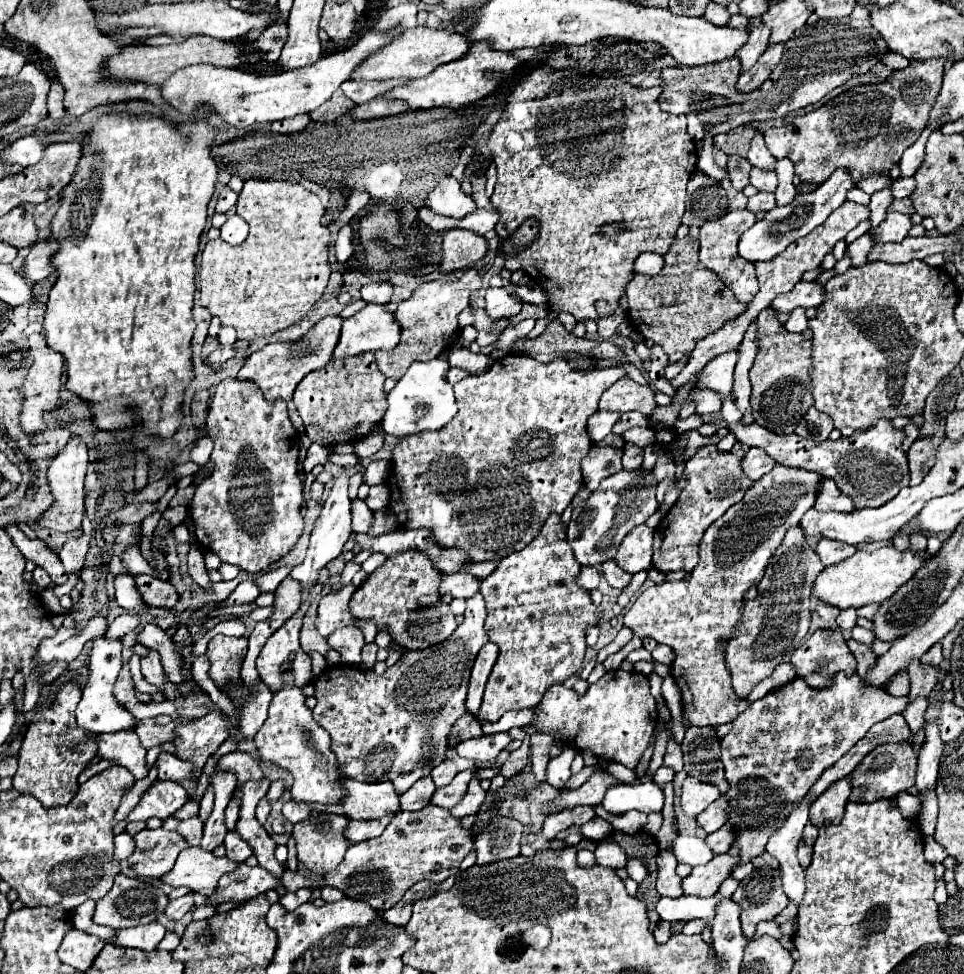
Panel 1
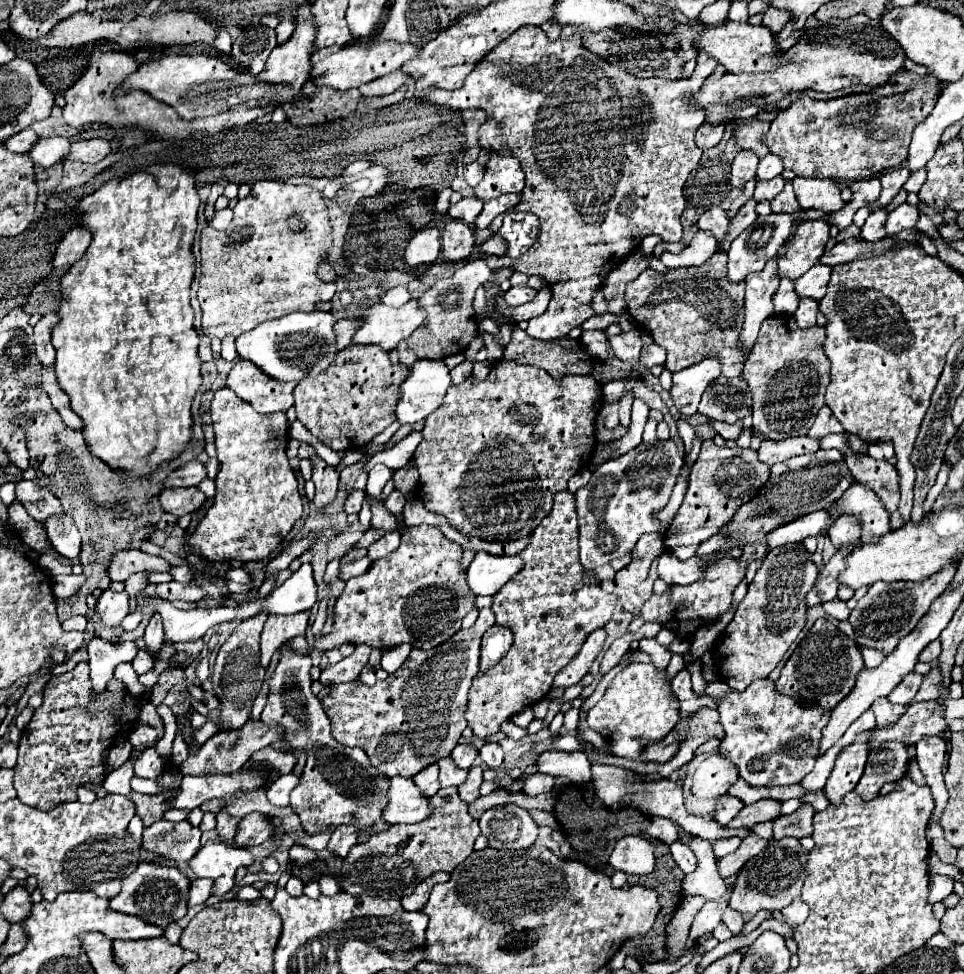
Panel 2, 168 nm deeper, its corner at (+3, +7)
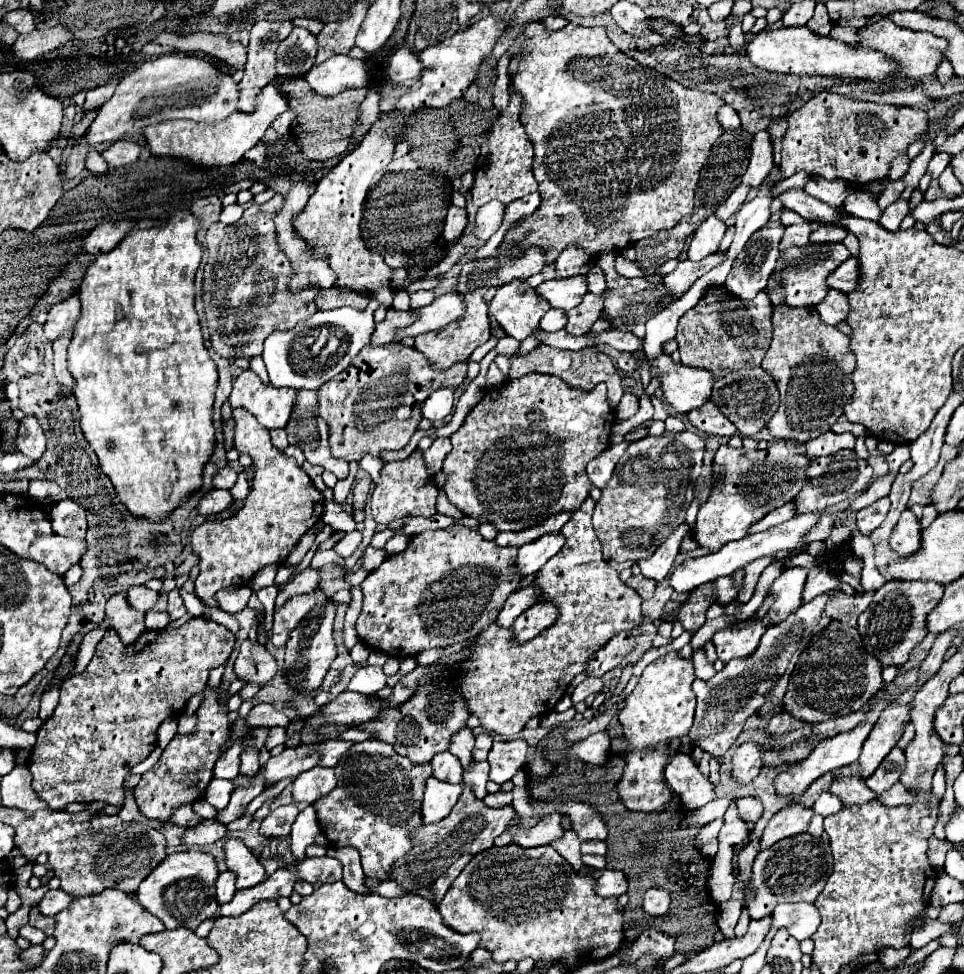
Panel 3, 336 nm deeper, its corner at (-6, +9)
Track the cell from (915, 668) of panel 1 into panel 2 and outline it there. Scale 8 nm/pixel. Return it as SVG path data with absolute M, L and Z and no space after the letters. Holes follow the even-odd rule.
M933 667L931 673L925 675L925 679L921 683L921 689L915 695L915 701L931 701L931 699L939 697L939 685L941 685L941 681L943 681L941 671L937 667Z

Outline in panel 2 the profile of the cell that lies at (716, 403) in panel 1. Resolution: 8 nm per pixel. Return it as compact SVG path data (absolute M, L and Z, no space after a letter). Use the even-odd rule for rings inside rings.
M719 375L703 393L699 413L723 423L737 423L751 413L753 401L743 377L727 379Z

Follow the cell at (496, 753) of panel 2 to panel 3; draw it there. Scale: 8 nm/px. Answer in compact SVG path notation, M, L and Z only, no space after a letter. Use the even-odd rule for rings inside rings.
M496 739L488 763L490 763L490 781L494 783L504 783L514 777L518 769L524 765L524 755L526 755L526 741L522 739L512 739L512 741L500 741Z

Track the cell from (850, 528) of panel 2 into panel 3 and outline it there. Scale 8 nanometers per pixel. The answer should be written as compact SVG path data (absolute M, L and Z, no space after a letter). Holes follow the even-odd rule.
M882 497L882 499L874 501L872 505L860 509L860 511L856 513L856 527L858 527L858 531L860 531L862 535L872 533L872 531L884 521L888 509L890 509L890 499L888 499L888 497Z

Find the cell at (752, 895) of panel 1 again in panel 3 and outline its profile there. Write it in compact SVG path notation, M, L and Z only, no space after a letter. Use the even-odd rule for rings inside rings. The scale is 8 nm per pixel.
M800 833L786 837L774 843L770 849L764 849L756 855L752 877L746 891L746 909L752 919L762 919L774 911L780 903L814 903L820 891L826 885L828 875L832 873L832 855L830 845L822 839L812 837L810 833Z

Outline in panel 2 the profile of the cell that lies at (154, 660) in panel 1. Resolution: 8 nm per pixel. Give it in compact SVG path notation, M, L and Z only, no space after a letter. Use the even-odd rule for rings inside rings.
M155 613L145 629L145 635L143 635L145 643L147 643L147 651L157 651L163 643L163 621L161 621L161 615Z

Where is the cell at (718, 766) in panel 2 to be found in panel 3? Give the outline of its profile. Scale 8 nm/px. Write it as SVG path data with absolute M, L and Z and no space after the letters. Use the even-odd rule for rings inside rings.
M744 743L732 757L732 779L738 785L750 783L760 773L760 745L758 743Z

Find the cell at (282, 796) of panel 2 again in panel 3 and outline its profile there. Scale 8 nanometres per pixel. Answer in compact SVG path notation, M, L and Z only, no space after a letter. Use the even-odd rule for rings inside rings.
M312 767L300 773L292 783L292 799L296 803L312 803L320 795L330 793L336 787L336 777L330 767Z

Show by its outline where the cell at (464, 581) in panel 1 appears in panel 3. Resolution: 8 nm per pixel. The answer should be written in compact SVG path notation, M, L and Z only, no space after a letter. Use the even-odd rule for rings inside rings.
M560 533L542 535L540 539L522 545L516 555L516 573L520 573L520 577L528 577L536 573L550 557L554 557L560 551L562 545L564 539L560 537Z

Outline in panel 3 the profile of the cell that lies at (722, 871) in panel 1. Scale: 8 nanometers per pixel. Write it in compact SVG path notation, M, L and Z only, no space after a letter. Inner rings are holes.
M794 803L786 805L768 821L768 827L760 837L760 849L768 849L780 839L804 833L810 817L812 817L812 809L804 809L802 805L794 805Z

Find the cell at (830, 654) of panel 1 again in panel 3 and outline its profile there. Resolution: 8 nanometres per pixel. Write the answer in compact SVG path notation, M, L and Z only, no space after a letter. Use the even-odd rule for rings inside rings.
M830 621L820 633L812 635L808 647L800 653L782 705L800 721L822 723L858 711L880 689L882 665L864 649L858 629L842 621Z

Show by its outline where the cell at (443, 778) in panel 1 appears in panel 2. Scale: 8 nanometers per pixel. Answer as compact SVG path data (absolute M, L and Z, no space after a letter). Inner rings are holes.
M459 743L455 749L453 749L453 753L451 753L451 757L453 757L453 761L457 763L457 767L461 767L461 769L469 769L473 763L475 763L475 759L477 759L477 747L475 745L471 745L471 743Z

